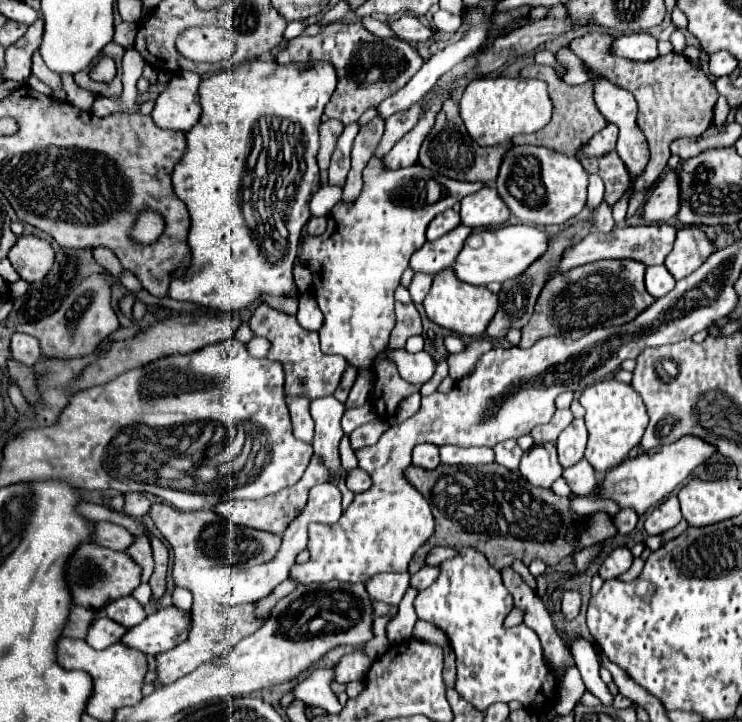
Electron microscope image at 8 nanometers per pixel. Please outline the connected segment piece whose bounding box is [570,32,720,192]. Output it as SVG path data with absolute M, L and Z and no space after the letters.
M590 32L582 38L576 38L570 44L570 50L584 62L594 68L594 72L602 76L610 76L616 84L622 84L622 88L630 90L638 100L638 126L646 134L646 140L650 144L650 164L646 166L646 172L636 180L634 192L646 190L652 182L658 180L658 176L664 172L668 158L670 158L670 142L676 138L696 138L700 136L708 126L712 126L714 120L714 104L718 100L718 90L712 86L712 80L706 76L706 72L694 68L682 54L668 54L658 56L652 62L632 62L626 58L616 58L610 54L612 38L608 34Z

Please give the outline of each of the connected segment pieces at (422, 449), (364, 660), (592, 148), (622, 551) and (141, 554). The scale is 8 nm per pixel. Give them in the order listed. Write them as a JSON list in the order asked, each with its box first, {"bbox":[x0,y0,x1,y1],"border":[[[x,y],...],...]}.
[{"bbox":[412,444,440,470],"border":[[[418,444],[412,454],[412,462],[424,470],[434,470],[440,464],[438,446],[434,444]]]},{"bbox":[336,650,372,682],"border":[[[354,650],[352,654],[346,654],[336,664],[336,682],[352,682],[352,680],[366,680],[366,672],[370,670],[372,660],[364,656],[360,650]]]},{"bbox":[582,122,618,158],"border":[[[608,122],[608,126],[604,130],[594,134],[594,138],[590,138],[590,142],[586,142],[586,146],[582,148],[582,154],[588,158],[604,156],[616,148],[616,138],[618,138],[618,126]]]},{"bbox":[600,548,634,580],"border":[[[616,548],[604,558],[604,562],[600,566],[600,576],[604,580],[616,578],[616,576],[624,574],[632,566],[632,560],[634,560],[634,556],[632,556],[632,552],[628,548]]]},{"bbox":[126,536,154,582],"border":[[[136,536],[134,544],[126,550],[126,554],[142,568],[142,582],[148,582],[148,578],[152,574],[152,568],[154,568],[150,540],[146,536]]]}]

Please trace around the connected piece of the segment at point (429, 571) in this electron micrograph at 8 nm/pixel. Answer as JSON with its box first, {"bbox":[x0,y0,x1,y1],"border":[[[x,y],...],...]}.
{"bbox":[410,566,438,590],"border":[[[422,566],[416,574],[410,578],[410,588],[414,590],[426,590],[434,580],[438,578],[438,566]]]}

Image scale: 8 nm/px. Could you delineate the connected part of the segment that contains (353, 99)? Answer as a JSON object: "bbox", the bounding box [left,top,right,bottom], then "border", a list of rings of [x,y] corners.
{"bbox":[276,22,424,124],"border":[[[332,22],[322,26],[316,36],[298,36],[292,38],[278,54],[276,62],[306,62],[306,60],[322,60],[330,62],[338,72],[338,86],[324,114],[328,118],[336,118],[342,124],[356,122],[370,106],[378,106],[382,100],[398,92],[398,88],[406,86],[406,82],[420,70],[424,64],[422,56],[404,40],[398,38],[378,38],[370,34],[360,22]]]}

